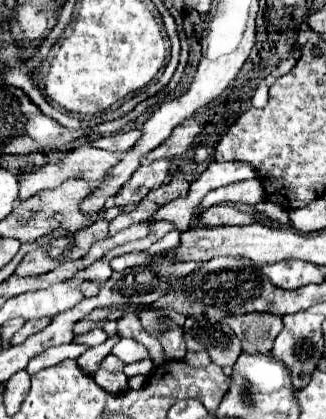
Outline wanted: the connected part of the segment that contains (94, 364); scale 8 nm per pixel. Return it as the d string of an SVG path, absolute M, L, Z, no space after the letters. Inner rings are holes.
M113 336L113 338L109 338L107 342L103 342L101 346L89 348L81 358L77 358L79 368L81 368L83 372L87 372L89 376L93 376L93 374L99 370L101 360L103 360L107 354L111 354L111 348L117 344L117 340L119 340L119 336Z

